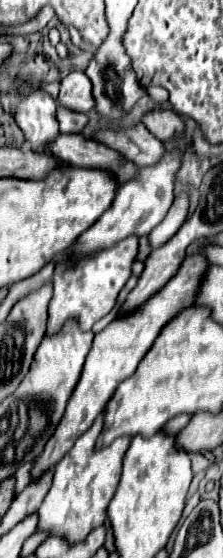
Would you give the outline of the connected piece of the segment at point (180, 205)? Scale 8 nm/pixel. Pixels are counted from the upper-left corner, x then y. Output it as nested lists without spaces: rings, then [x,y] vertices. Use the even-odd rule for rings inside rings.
[[[181,191],[181,193],[175,195],[175,201],[173,201],[169,213],[165,215],[165,219],[149,235],[153,249],[167,243],[179,231],[179,227],[187,219],[187,211],[189,211],[189,191]]]

